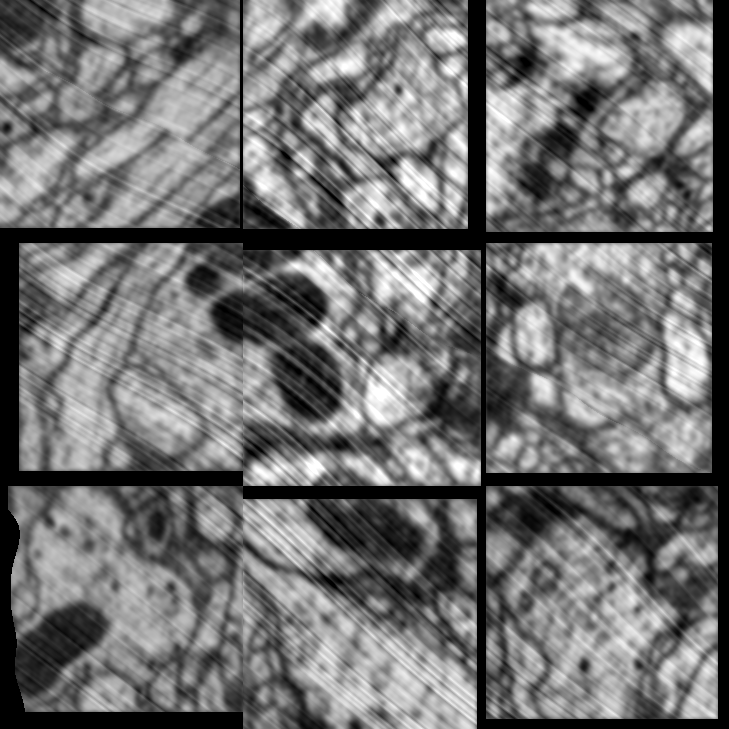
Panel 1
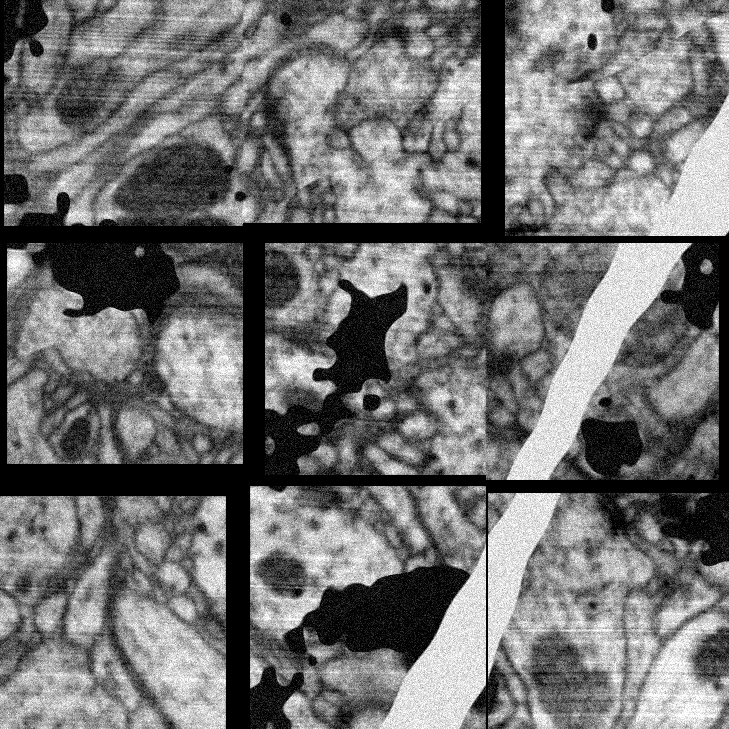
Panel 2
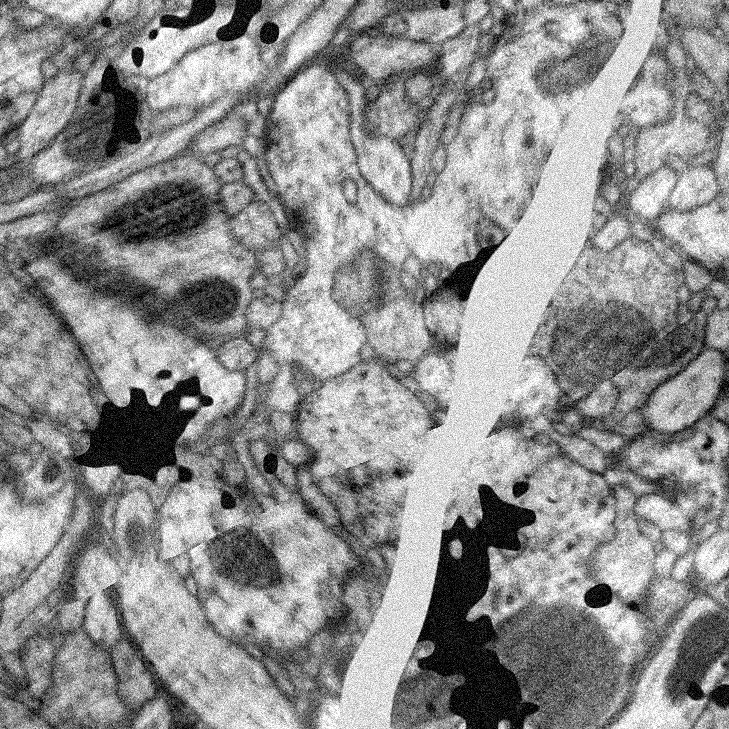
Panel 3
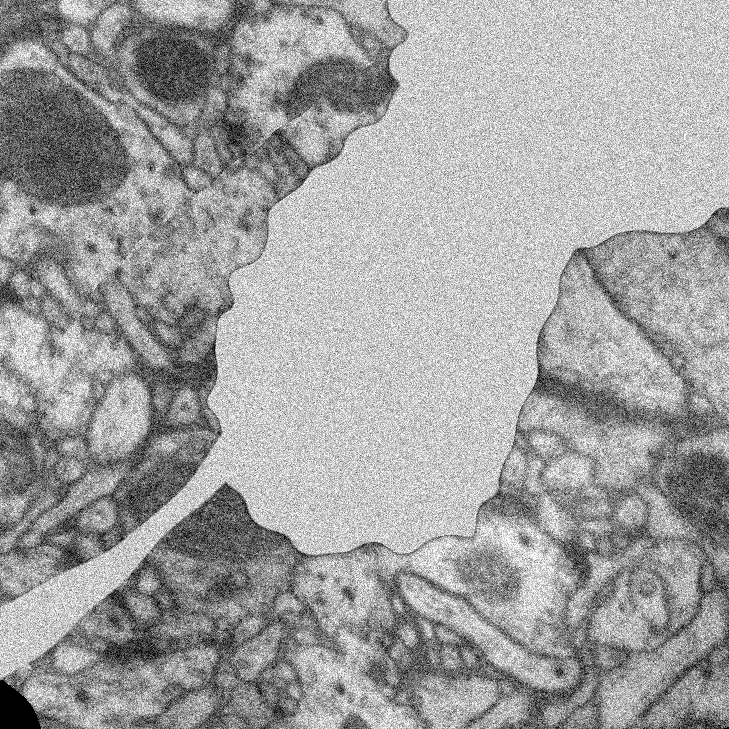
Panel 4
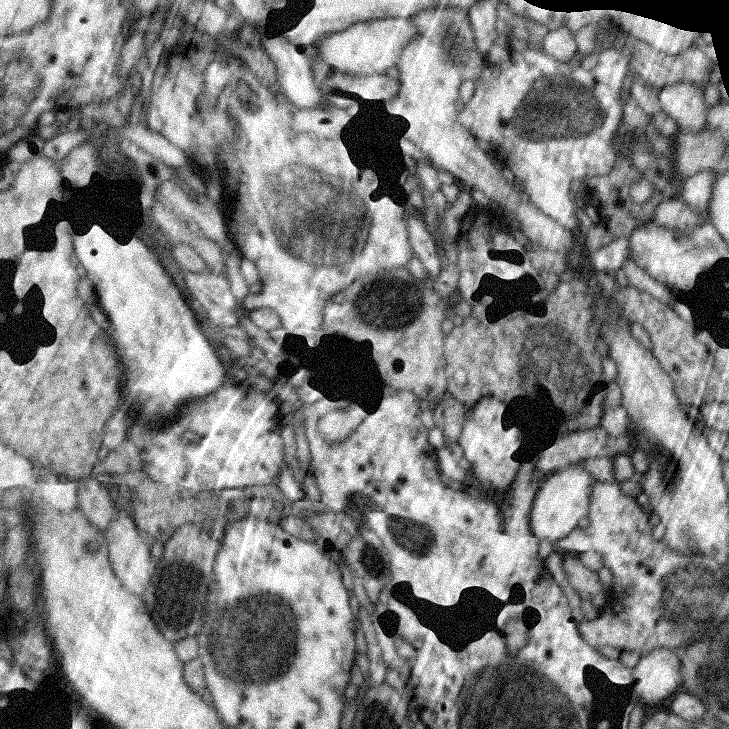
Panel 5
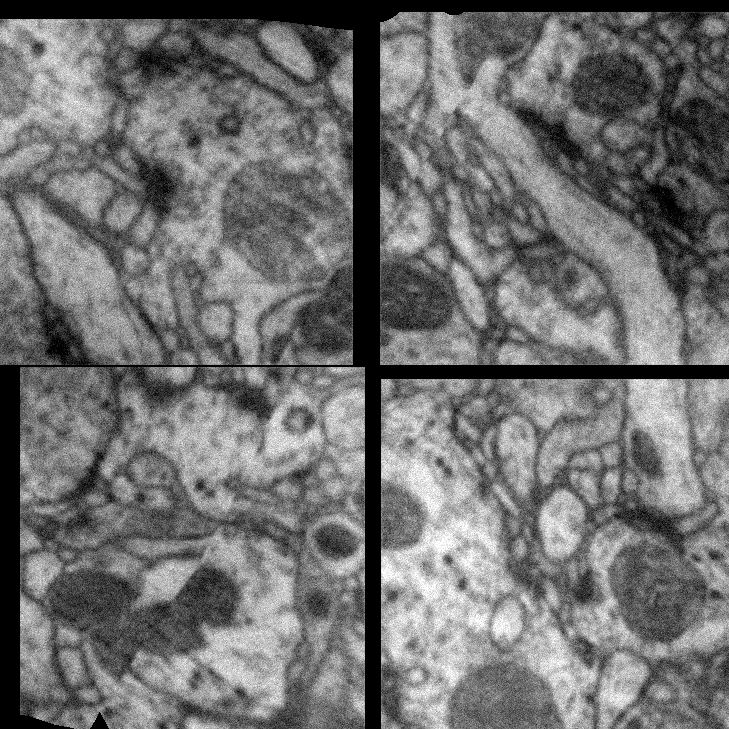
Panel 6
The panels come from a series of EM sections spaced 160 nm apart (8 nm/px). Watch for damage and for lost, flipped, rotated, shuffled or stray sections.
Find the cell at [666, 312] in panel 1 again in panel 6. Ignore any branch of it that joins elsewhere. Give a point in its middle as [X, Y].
[560, 525]

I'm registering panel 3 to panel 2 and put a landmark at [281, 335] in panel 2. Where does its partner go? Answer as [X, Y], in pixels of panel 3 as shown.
[208, 359]

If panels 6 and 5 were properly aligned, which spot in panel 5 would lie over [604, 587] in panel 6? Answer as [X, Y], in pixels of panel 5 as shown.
[631, 588]

